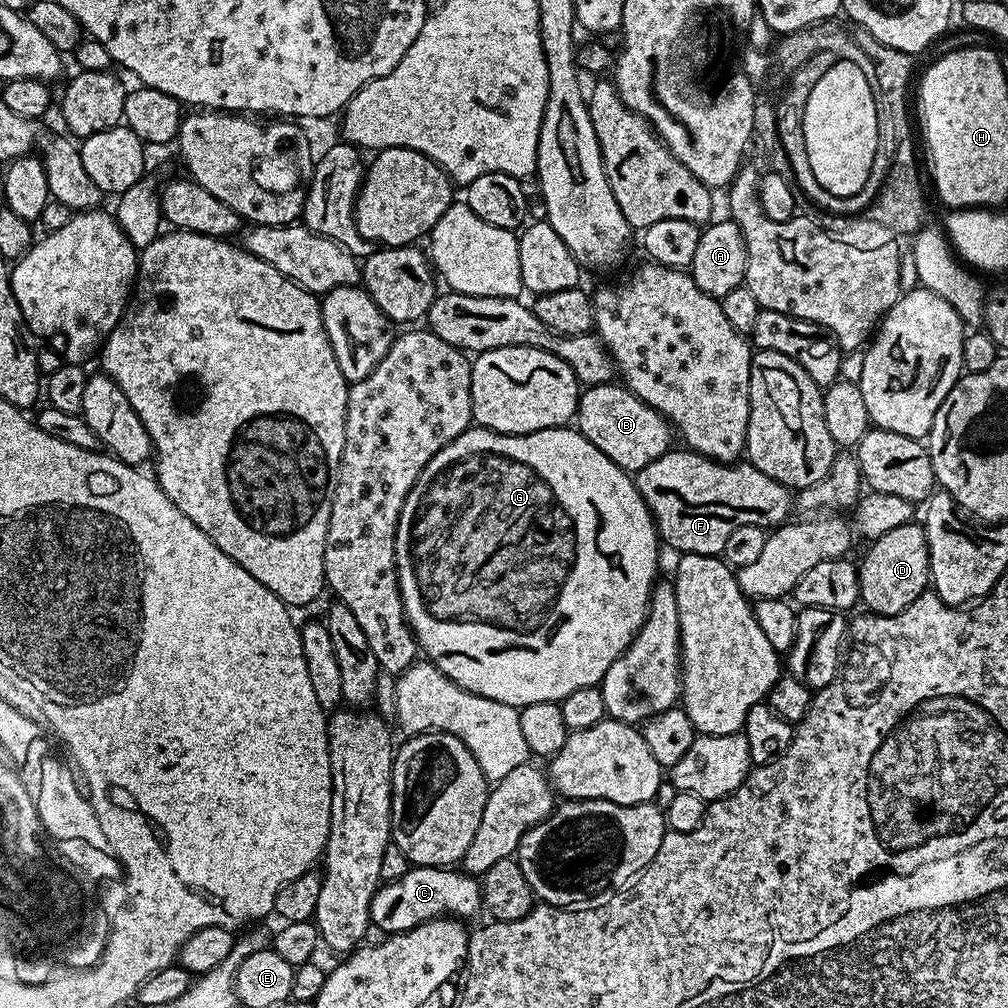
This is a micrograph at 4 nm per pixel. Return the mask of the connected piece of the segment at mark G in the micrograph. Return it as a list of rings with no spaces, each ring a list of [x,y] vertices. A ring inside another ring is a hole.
[[[470,426],[461,436],[454,438],[454,442],[442,446],[442,450],[438,450],[438,454],[434,454],[434,458],[430,458],[430,462],[426,462],[422,474],[414,482],[414,486],[402,506],[400,521],[396,524],[396,581],[400,587],[400,597],[404,603],[404,617],[408,619],[408,625],[412,627],[412,634],[416,638],[419,651],[423,655],[424,652],[428,655],[425,657],[431,664],[439,672],[446,674],[446,678],[450,678],[458,686],[462,686],[462,690],[473,692],[482,698],[490,698],[494,702],[508,703],[509,706],[516,709],[522,709],[527,704],[537,704],[538,702],[555,704],[565,700],[570,694],[574,694],[574,690],[594,688],[599,685],[606,670],[610,670],[613,662],[632,645],[632,640],[648,616],[648,603],[652,597],[652,589],[658,580],[656,567],[660,564],[660,548],[662,549],[662,541],[656,531],[656,524],[652,521],[652,512],[646,506],[642,494],[638,494],[635,479],[629,473],[622,471],[617,464],[610,462],[610,458],[606,458],[606,454],[602,454],[602,450],[598,450],[598,446],[586,442],[584,435],[575,427],[561,426],[537,432],[527,432],[525,436],[507,436],[501,432],[492,432],[488,428]],[[564,496],[568,496],[568,500],[576,500],[576,508],[580,508],[580,512],[576,512],[576,520],[580,520],[580,560],[576,560],[576,572],[572,572],[572,580],[568,580],[568,588],[564,588]]]

